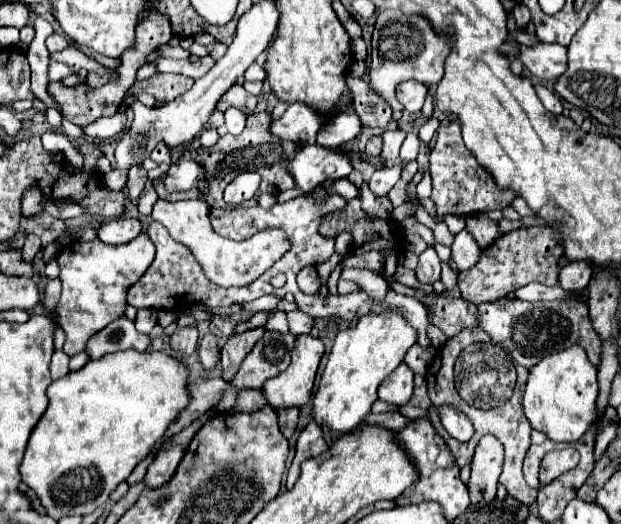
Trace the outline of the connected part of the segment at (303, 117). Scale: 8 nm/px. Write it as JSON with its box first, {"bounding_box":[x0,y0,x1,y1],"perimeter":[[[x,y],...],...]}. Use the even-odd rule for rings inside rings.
{"bounding_box":[269,103,319,145],"perimeter":[[[293,103],[285,109],[283,117],[271,121],[269,131],[279,139],[287,139],[297,145],[309,145],[315,143],[319,127],[319,115],[313,109]]]}

